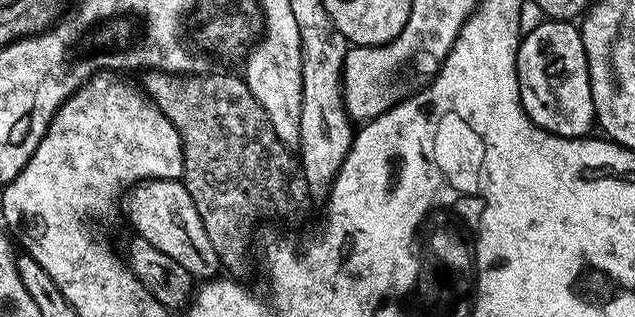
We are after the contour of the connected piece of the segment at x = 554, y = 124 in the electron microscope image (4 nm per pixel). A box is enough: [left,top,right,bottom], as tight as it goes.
[517,19,596,137]

